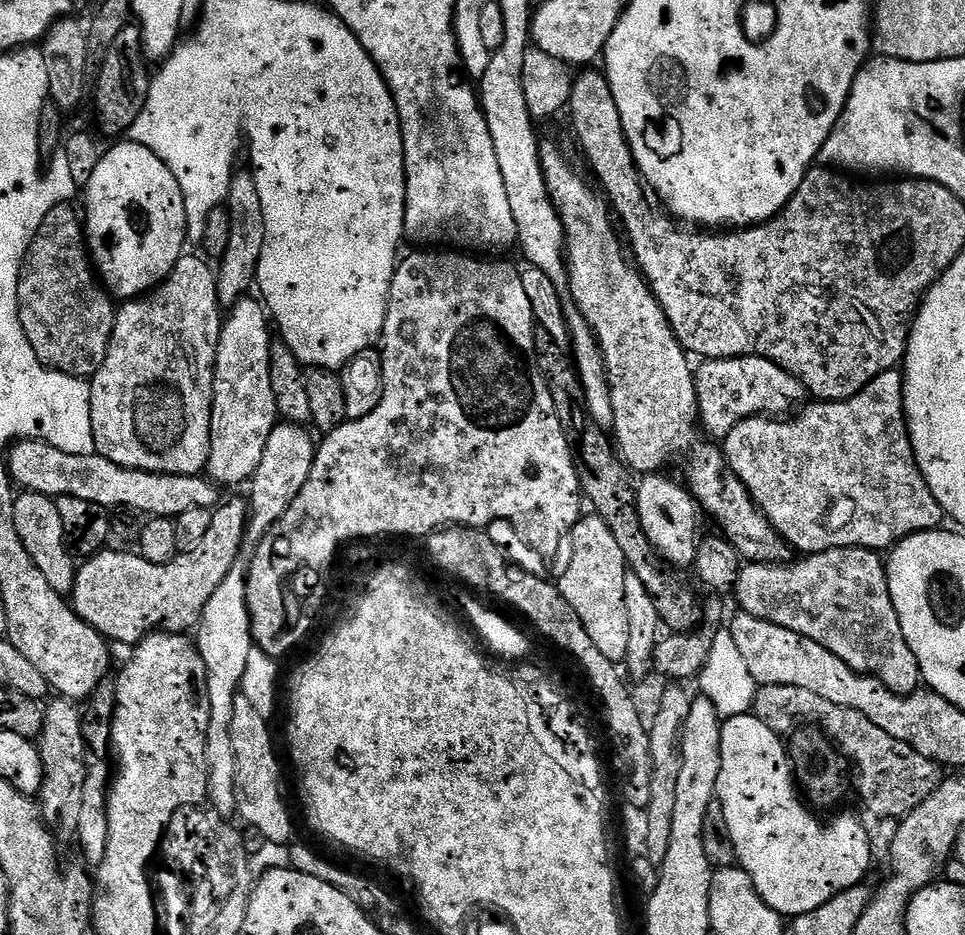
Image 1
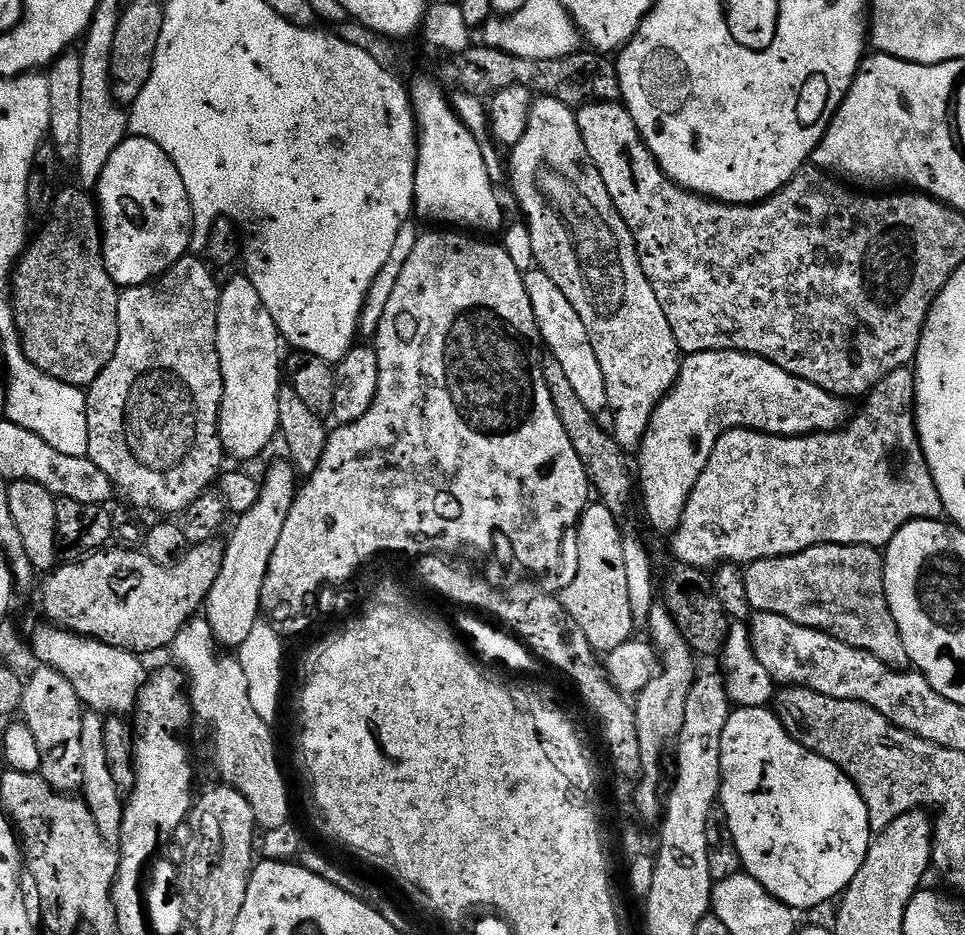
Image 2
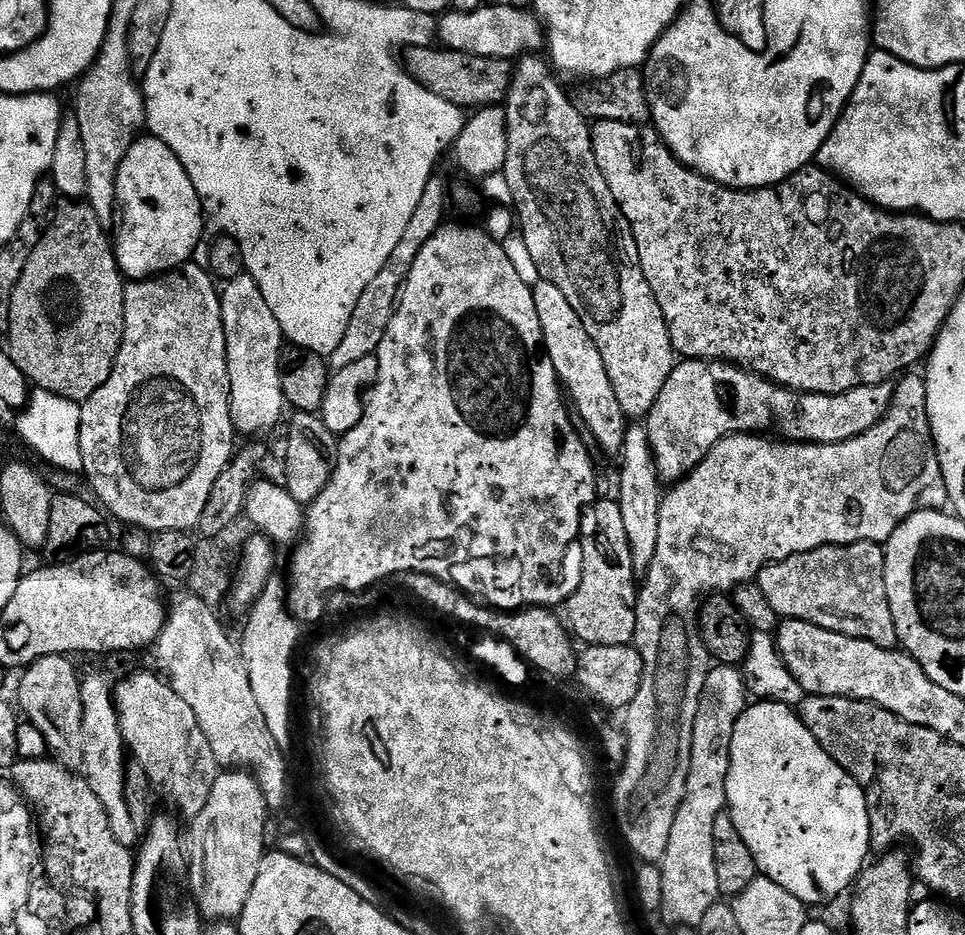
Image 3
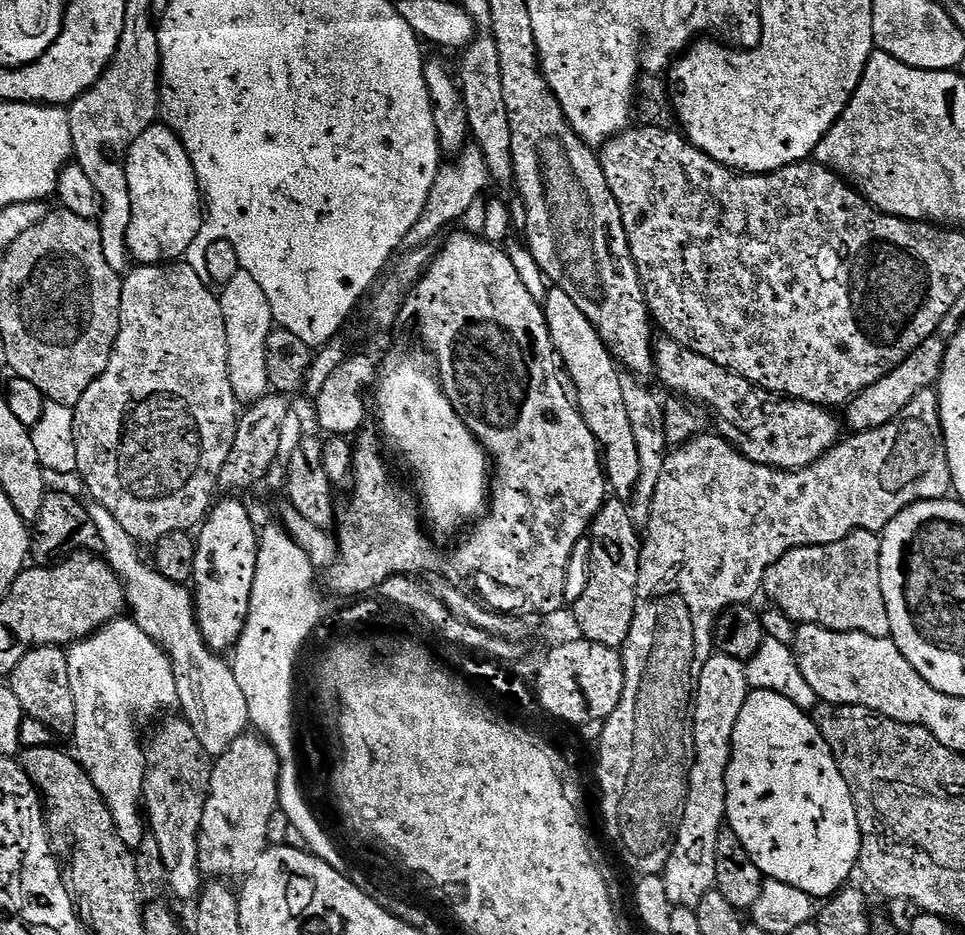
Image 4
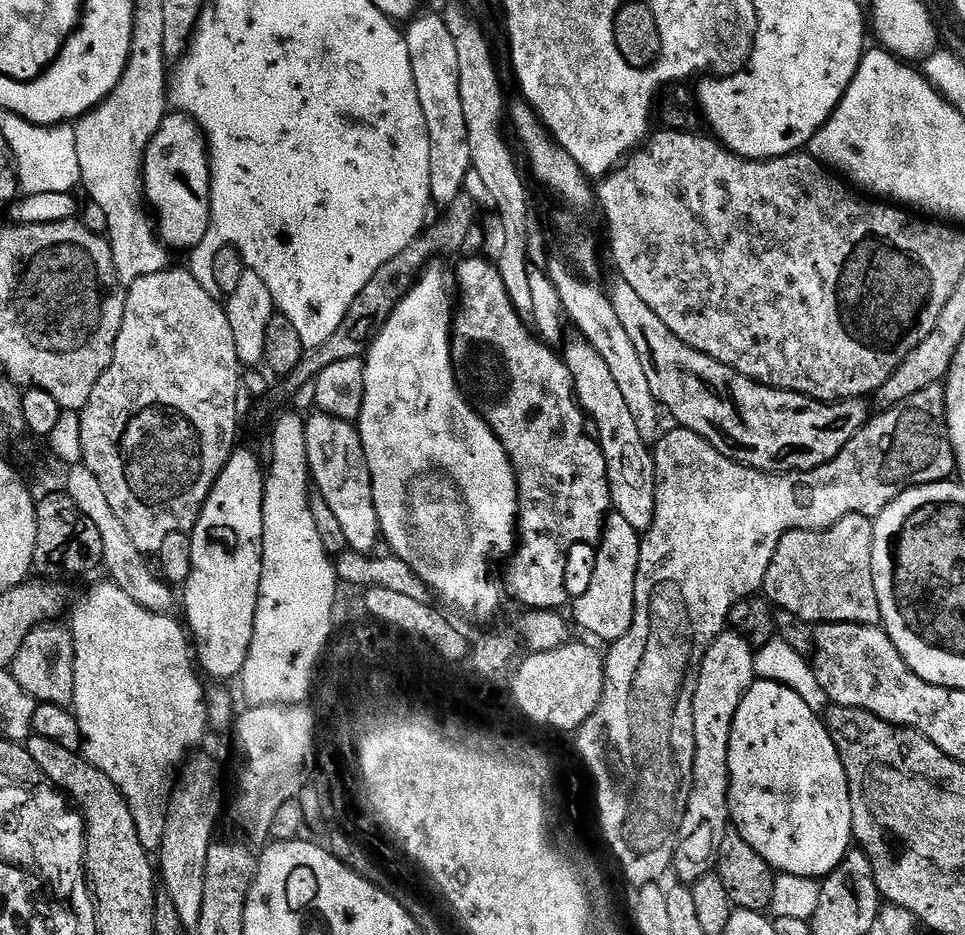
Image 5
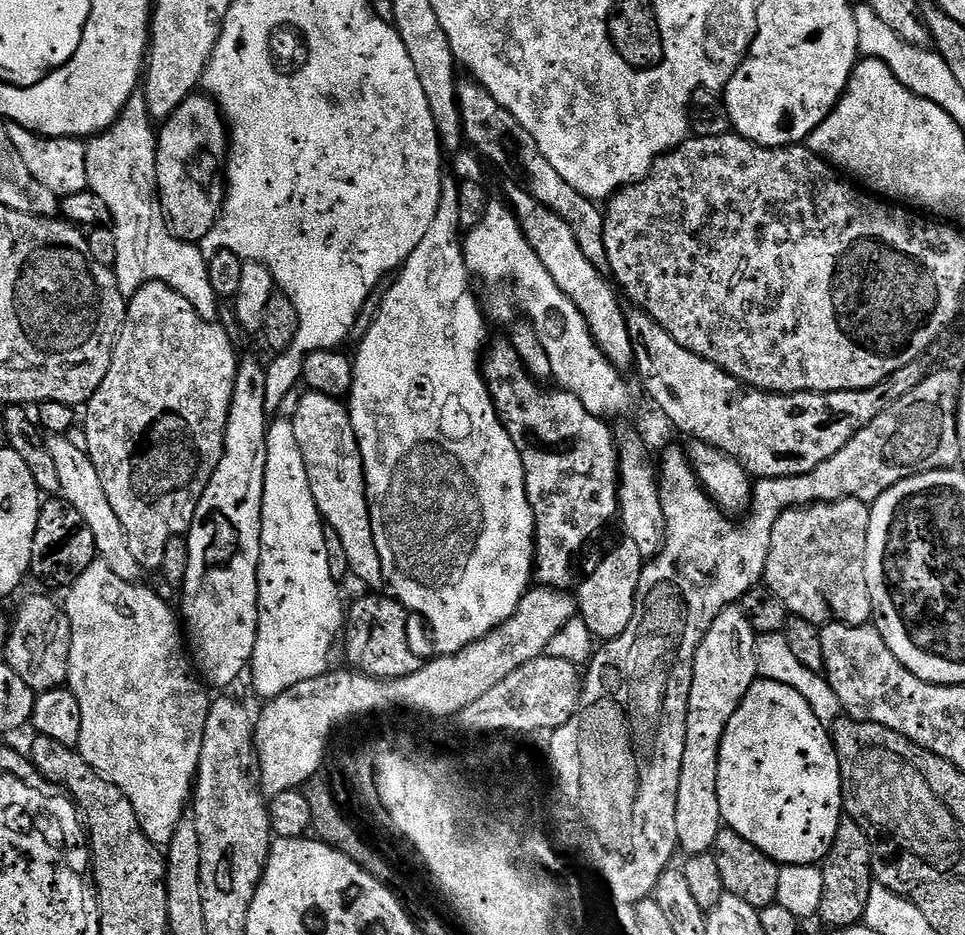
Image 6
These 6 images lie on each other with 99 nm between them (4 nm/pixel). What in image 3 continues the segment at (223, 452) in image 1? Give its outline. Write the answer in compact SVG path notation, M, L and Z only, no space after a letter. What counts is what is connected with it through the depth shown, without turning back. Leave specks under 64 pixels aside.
M250 275L227 281L220 292L222 322L226 330L226 354L230 374L230 410L237 433L256 438L259 432L272 428L286 412L280 385L280 349L282 337L274 310L266 306L258 282Z

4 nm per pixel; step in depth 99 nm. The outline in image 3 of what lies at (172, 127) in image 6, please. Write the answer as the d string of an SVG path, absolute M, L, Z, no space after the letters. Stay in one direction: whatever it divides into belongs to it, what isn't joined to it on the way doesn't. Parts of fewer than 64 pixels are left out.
M151 134L141 135L135 140L126 158L122 158L122 166L116 175L116 202L120 233L114 236L114 251L121 273L129 281L146 280L171 272L195 257L192 255L200 239L206 236L204 203L200 201L198 190L194 190L194 182L190 182L190 174L186 174L186 166L178 162L178 154L174 154L166 142Z

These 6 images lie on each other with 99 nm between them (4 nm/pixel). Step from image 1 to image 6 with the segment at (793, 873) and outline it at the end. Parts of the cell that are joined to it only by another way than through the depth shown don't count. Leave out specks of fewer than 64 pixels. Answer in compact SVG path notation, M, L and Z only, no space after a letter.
M757 679L752 685L734 718L730 718L720 747L718 798L724 824L781 866L819 865L832 851L846 812L846 780L842 775L833 733L818 718L818 714L814 714L810 702L806 702L798 690L780 680Z

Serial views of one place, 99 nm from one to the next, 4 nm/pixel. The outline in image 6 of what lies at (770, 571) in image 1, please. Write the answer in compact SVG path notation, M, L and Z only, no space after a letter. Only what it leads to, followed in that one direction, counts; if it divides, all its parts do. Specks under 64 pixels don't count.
M836 500L833 502L817 502L806 508L794 508L790 512L784 512L782 518L778 520L772 531L772 545L770 554L766 562L763 583L768 584L767 591L776 596L787 606L792 616L802 618L806 622L823 626L831 624L833 621L838 624L849 624L855 628L867 625L873 619L872 599L870 598L870 586L866 578L866 548L868 535L870 534L870 514L871 507L863 500Z

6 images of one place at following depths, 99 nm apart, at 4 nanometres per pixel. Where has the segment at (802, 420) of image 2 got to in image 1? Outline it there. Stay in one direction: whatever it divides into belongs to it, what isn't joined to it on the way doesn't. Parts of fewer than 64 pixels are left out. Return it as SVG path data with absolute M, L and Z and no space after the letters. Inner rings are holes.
M739 356L729 360L704 360L701 365L695 369L694 375L700 403L700 424L709 437L728 436L738 422L752 416L767 413L772 418L783 417L805 403L804 384L766 358ZM648 474L639 481L636 489L636 509L642 522L642 530L646 538L650 538L650 546L658 550L658 554L671 567L688 570L695 565L698 546L702 539L700 532L701 509L692 493L679 479L671 480L665 474Z

